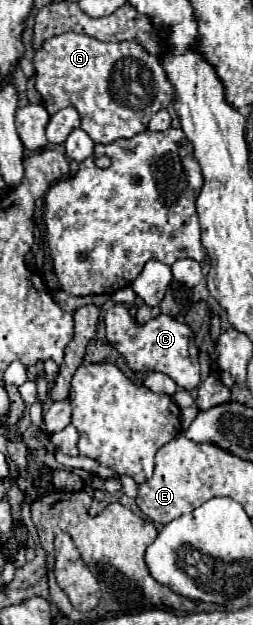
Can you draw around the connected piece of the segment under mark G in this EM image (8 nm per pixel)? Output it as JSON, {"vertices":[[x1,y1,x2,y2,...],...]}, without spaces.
{"vertices":[[63,33,47,39,33,57,37,73,37,91,43,95,43,105,49,113,65,107,75,107,81,115,81,129,95,143,113,143,117,139,129,139,147,129,149,119,173,101,173,85,167,81,159,59,141,49,139,41,103,43,83,33]]}

